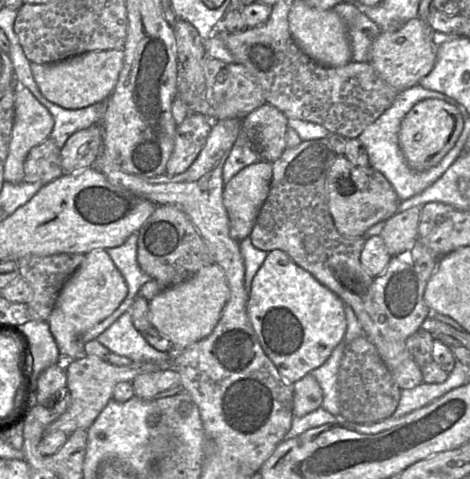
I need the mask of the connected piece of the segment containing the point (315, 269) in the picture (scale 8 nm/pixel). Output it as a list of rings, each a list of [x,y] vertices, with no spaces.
[[[328,137],[302,141],[297,147],[287,148],[281,157],[272,163],[273,174],[270,191],[249,236],[254,247],[259,250],[270,252],[278,249],[284,251],[296,264],[308,271],[322,285],[339,296],[345,305],[353,309],[363,329],[363,333],[375,345],[388,369],[389,367],[397,367],[399,356],[408,349],[408,341],[386,323],[374,303],[374,278],[367,272],[360,260],[366,238],[348,238],[340,234],[329,211],[327,176],[336,156],[330,146]]]

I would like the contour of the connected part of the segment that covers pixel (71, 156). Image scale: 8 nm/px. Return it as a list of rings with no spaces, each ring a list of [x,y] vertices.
[[[100,124],[91,125],[71,135],[61,148],[61,165],[63,174],[77,173],[93,166],[103,144],[104,130]]]

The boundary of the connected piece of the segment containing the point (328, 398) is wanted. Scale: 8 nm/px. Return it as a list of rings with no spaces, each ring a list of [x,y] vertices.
[[[343,341],[334,348],[330,357],[323,365],[310,372],[316,378],[323,391],[322,407],[337,417],[340,415],[338,374],[344,348],[345,343]]]

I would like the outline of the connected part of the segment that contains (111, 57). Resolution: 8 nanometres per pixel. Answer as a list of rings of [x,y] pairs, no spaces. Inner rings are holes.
[[[121,48],[89,51],[55,63],[31,62],[30,67],[40,92],[48,101],[65,109],[80,109],[107,101],[118,81],[123,60],[124,51]]]

